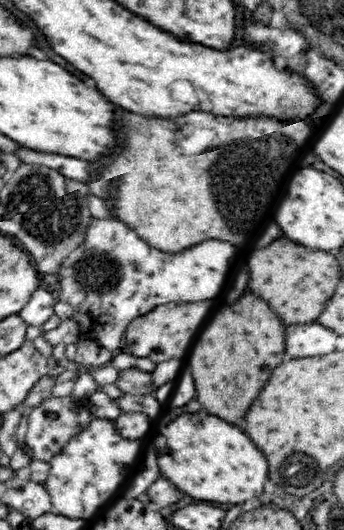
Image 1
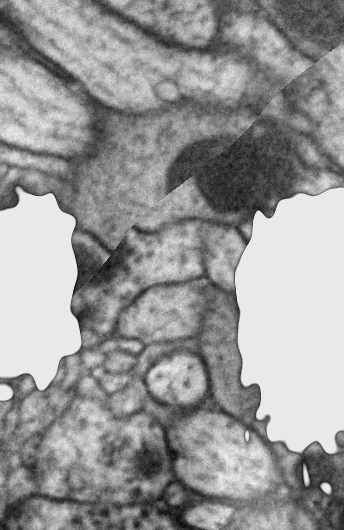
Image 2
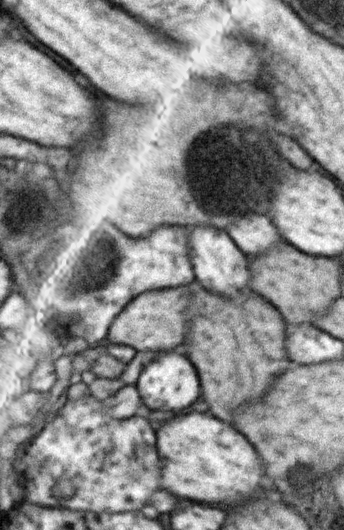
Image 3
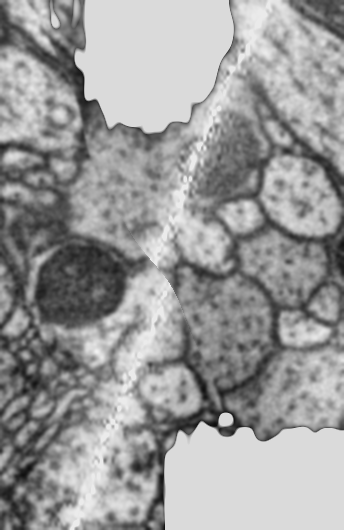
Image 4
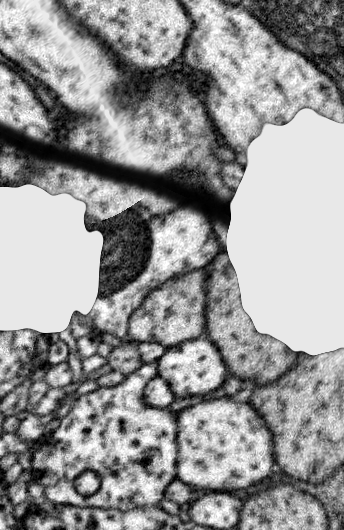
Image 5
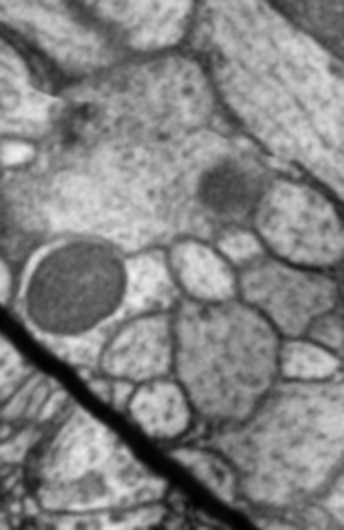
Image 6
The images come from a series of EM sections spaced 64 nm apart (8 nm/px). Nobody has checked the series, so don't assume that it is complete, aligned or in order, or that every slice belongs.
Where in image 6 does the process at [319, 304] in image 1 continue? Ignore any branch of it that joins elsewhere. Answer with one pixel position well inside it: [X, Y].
[293, 296]

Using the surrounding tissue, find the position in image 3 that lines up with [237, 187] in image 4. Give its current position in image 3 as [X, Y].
[245, 201]

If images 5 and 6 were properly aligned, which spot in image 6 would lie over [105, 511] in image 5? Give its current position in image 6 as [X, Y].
[107, 512]

